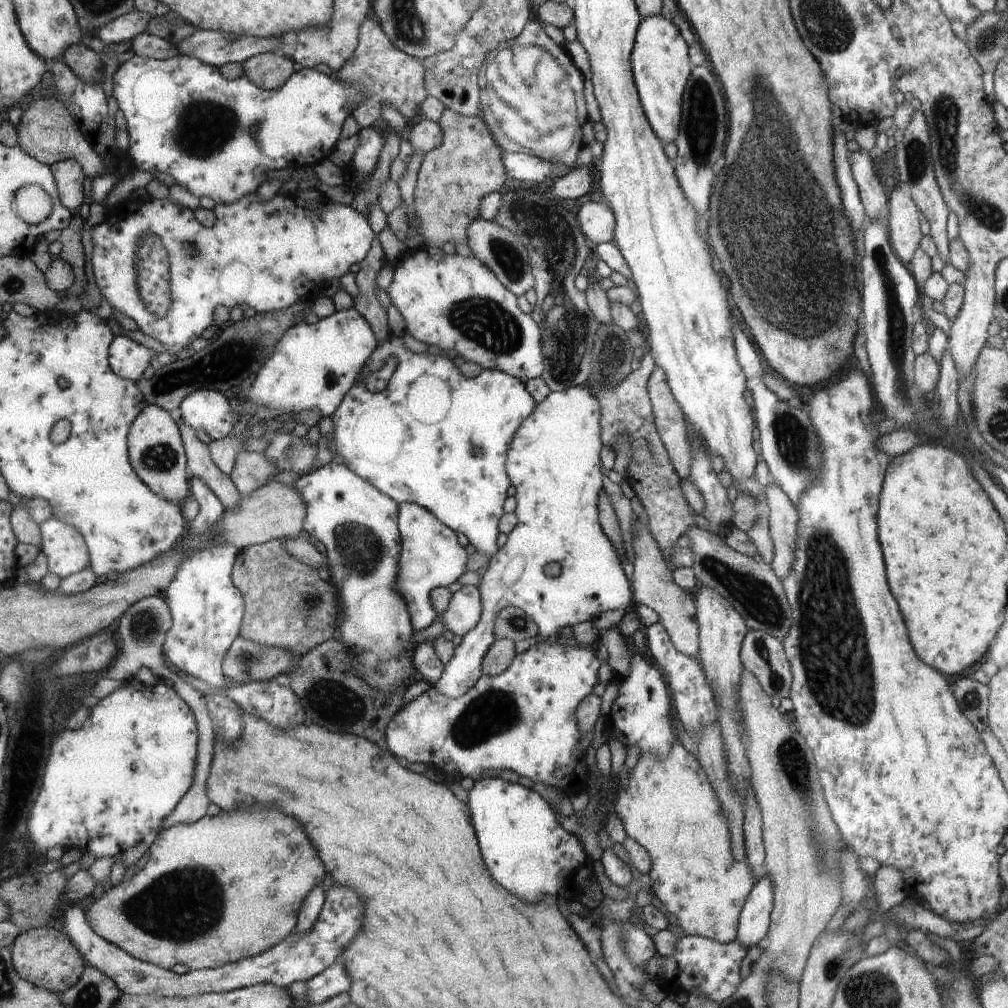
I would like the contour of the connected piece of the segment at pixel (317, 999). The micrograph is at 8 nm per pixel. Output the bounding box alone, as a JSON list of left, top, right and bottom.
[306,959,350,1004]

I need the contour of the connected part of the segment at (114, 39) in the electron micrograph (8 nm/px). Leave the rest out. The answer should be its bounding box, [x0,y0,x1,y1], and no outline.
[98,10,152,45]

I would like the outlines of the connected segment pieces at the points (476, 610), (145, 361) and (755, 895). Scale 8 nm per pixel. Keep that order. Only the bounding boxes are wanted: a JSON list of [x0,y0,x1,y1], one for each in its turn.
[[442,585,482,637],[108,335,156,382],[736,875,774,951]]

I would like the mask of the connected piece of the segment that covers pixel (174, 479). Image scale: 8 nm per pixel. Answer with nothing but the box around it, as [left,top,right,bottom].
[127,404,191,506]

